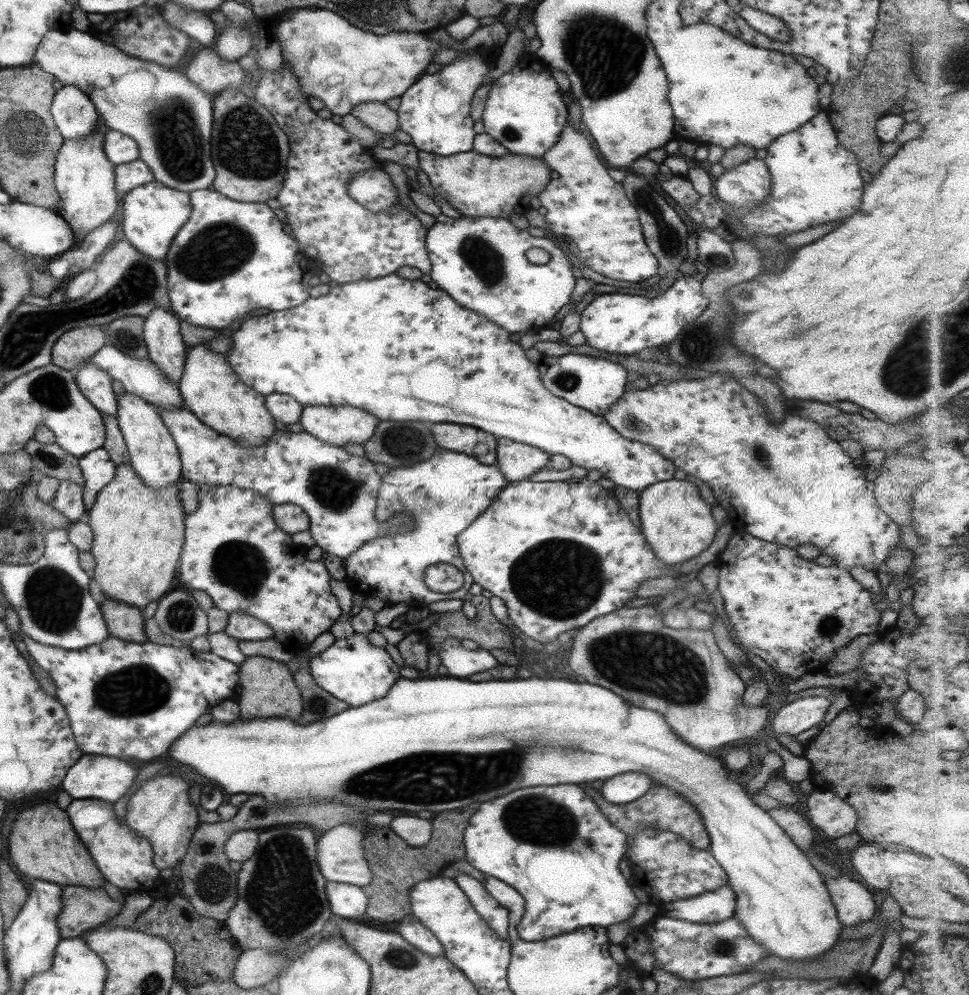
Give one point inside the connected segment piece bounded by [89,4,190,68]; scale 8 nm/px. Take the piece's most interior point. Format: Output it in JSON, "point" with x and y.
{"point":[141,32]}

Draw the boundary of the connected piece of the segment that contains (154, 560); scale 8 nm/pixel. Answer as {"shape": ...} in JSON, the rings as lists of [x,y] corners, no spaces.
{"shape":[[[122,463],[116,467],[114,480],[97,494],[86,521],[93,532],[90,552],[97,562],[92,574],[106,597],[143,610],[149,602],[159,601],[173,590],[172,578],[177,576],[179,570],[178,560],[185,541],[187,517],[179,497],[179,487],[179,483],[172,483],[162,488],[152,488],[144,484],[132,463]]]}

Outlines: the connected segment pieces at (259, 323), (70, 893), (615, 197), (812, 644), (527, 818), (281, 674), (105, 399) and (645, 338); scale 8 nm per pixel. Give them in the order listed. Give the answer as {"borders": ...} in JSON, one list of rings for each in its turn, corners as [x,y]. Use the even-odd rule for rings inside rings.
{"borders":[[[[392,273],[378,277],[378,280],[360,280],[360,282],[354,281],[352,284],[339,284],[336,288],[331,289],[328,296],[308,298],[304,304],[300,304],[300,306],[296,306],[292,310],[272,312],[272,314],[256,316],[256,318],[250,318],[250,320],[244,320],[243,322],[242,328],[234,334],[233,348],[226,357],[237,374],[238,380],[264,396],[270,393],[289,394],[300,404],[303,404],[304,407],[320,405],[331,407],[353,406],[366,412],[371,412],[381,421],[420,420],[420,422],[432,422],[432,424],[448,423],[474,426],[478,430],[490,432],[497,439],[507,438],[517,443],[527,444],[546,452],[550,456],[560,454],[568,458],[572,465],[584,467],[587,471],[600,470],[604,478],[610,479],[614,484],[629,488],[639,494],[641,490],[651,484],[674,479],[674,471],[676,470],[674,463],[664,458],[656,449],[648,444],[626,440],[616,432],[615,428],[608,424],[608,421],[603,416],[596,416],[582,407],[574,406],[570,404],[570,401],[554,396],[554,394],[546,390],[542,385],[538,367],[526,357],[526,352],[521,349],[518,343],[510,340],[510,334],[506,330],[496,326],[496,324],[492,324],[492,322],[488,322],[484,316],[480,316],[480,314],[472,312],[472,310],[466,310],[466,308],[458,306],[444,290],[432,290],[428,284],[424,284],[420,279],[406,280],[406,278]]],[[[65,885],[62,889],[63,909],[57,918],[61,939],[83,937],[123,909],[105,887]]],[[[569,117],[559,139],[542,159],[558,172],[560,186],[568,186],[546,187],[537,196],[547,210],[547,228],[556,236],[567,235],[576,242],[580,262],[594,272],[624,282],[641,283],[660,270],[659,262],[645,243],[637,206],[628,200],[623,184],[608,175],[608,167],[600,162],[586,135],[575,128]]],[[[740,532],[740,534],[735,534],[730,539],[725,549],[718,554],[715,563],[720,569],[717,588],[719,588],[721,596],[724,598],[726,614],[732,621],[734,632],[736,632],[736,639],[734,639],[733,642],[736,642],[739,647],[743,646],[746,650],[750,650],[750,652],[753,652],[756,656],[760,656],[760,658],[762,658],[764,662],[767,662],[769,666],[787,674],[788,677],[798,679],[806,673],[821,670],[827,662],[830,662],[834,658],[834,655],[841,648],[850,644],[854,638],[858,638],[858,636],[862,636],[862,634],[875,634],[879,629],[878,626],[881,621],[881,612],[874,607],[871,593],[867,589],[864,589],[864,587],[850,575],[850,570],[840,568],[835,564],[830,566],[816,564],[811,560],[800,557],[796,549],[786,548],[785,546],[780,546],[773,542],[766,542],[765,540],[760,540],[748,533],[744,534],[742,537],[742,532]]],[[[560,784],[560,786],[536,786],[530,788],[519,788],[516,792],[510,792],[508,796],[496,798],[494,801],[487,801],[479,807],[471,818],[464,832],[464,844],[466,849],[466,860],[479,872],[493,876],[502,882],[515,888],[524,898],[526,912],[518,925],[519,938],[530,942],[543,941],[544,939],[561,936],[568,932],[574,932],[576,928],[601,927],[608,929],[612,924],[622,924],[630,920],[638,908],[639,900],[626,878],[620,872],[619,864],[627,854],[627,835],[618,831],[616,826],[600,812],[598,804],[578,786],[574,784]]],[[[249,656],[239,665],[239,675],[242,692],[236,701],[241,710],[240,719],[247,721],[262,717],[286,717],[297,721],[301,717],[304,698],[295,683],[293,672],[286,664],[265,656]]],[[[82,365],[75,377],[76,385],[101,413],[117,416],[117,398],[110,375],[96,365]]],[[[684,275],[664,292],[594,296],[581,312],[580,332],[586,337],[586,344],[611,354],[634,356],[646,348],[663,348],[710,303],[704,298],[701,281],[700,276]]]]}

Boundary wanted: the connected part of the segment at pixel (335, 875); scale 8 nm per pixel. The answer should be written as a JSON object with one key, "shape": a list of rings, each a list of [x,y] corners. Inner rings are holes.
{"shape":[[[336,826],[317,842],[316,862],[327,881],[353,884],[363,888],[373,879],[366,862],[364,832],[352,826]]]}

